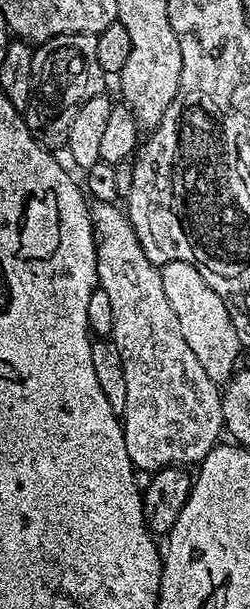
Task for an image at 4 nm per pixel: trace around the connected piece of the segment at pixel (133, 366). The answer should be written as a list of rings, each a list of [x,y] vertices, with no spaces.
[[[93,202],[90,210],[92,213],[92,228],[96,230],[96,268],[98,269],[98,287],[110,297],[110,305],[114,309],[114,325],[110,336],[113,343],[118,345],[118,353],[122,353],[122,361],[126,369],[126,405],[122,412],[122,426],[124,428],[124,440],[126,441],[126,453],[130,453],[132,466],[138,470],[148,470],[150,472],[160,471],[164,467],[184,467],[192,463],[199,465],[210,453],[212,447],[217,446],[216,439],[225,430],[224,414],[222,413],[222,394],[221,388],[210,377],[206,377],[206,369],[202,369],[194,349],[186,345],[186,337],[182,337],[182,325],[178,325],[178,317],[174,317],[174,309],[170,309],[170,300],[166,298],[166,289],[162,289],[162,277],[160,276],[160,267],[142,253],[142,245],[134,233],[132,223],[128,220],[127,214],[123,210],[119,211],[116,203],[98,203]]]

